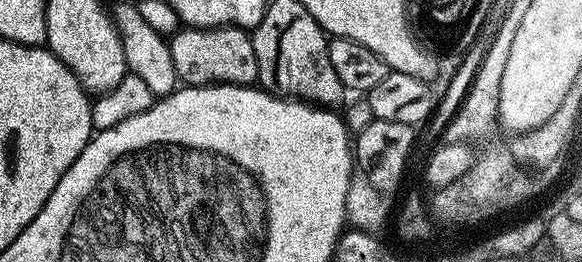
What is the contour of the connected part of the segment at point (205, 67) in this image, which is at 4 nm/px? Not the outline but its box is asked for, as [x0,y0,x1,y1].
[168,25,258,87]

